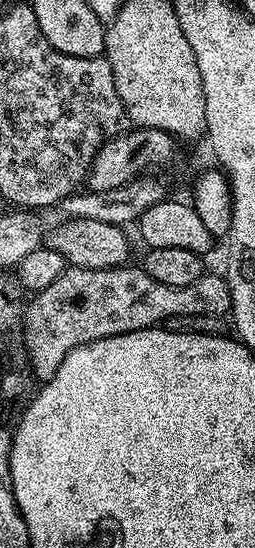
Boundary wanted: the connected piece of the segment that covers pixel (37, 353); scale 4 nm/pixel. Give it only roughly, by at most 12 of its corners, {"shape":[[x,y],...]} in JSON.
{"shape":[[65,268],[26,309],[33,374],[74,347],[231,310],[212,271]]}

